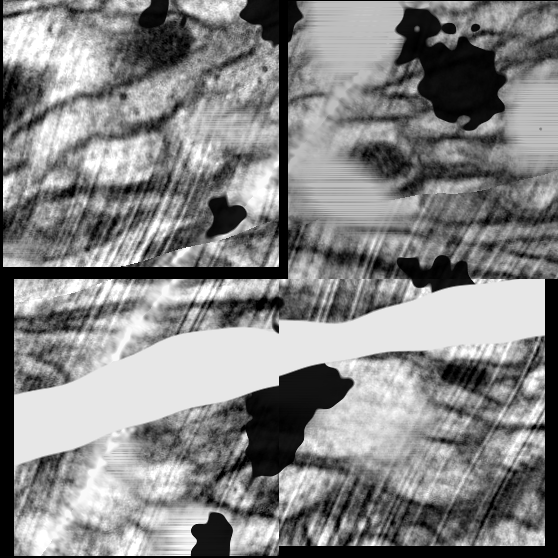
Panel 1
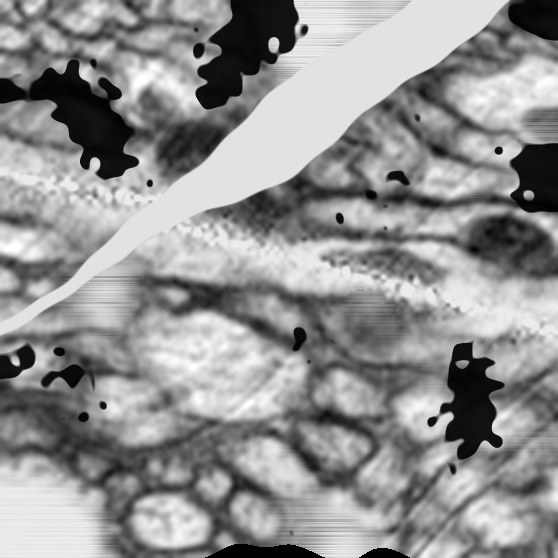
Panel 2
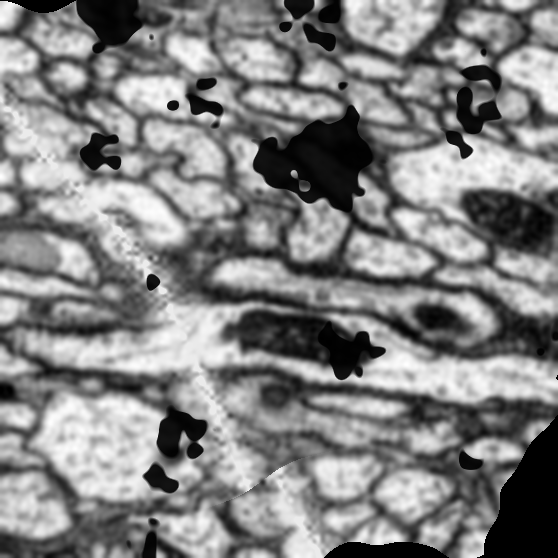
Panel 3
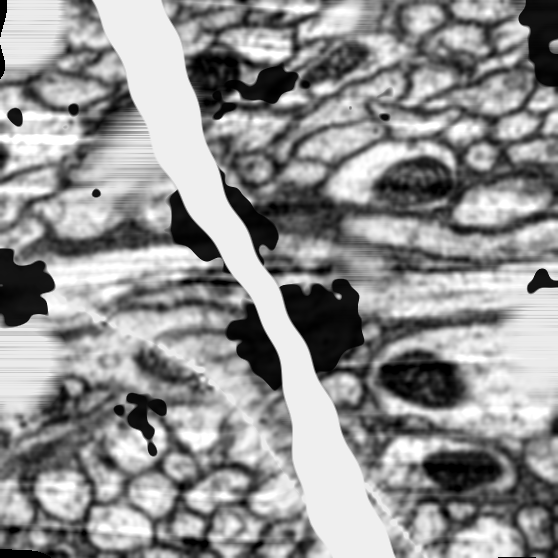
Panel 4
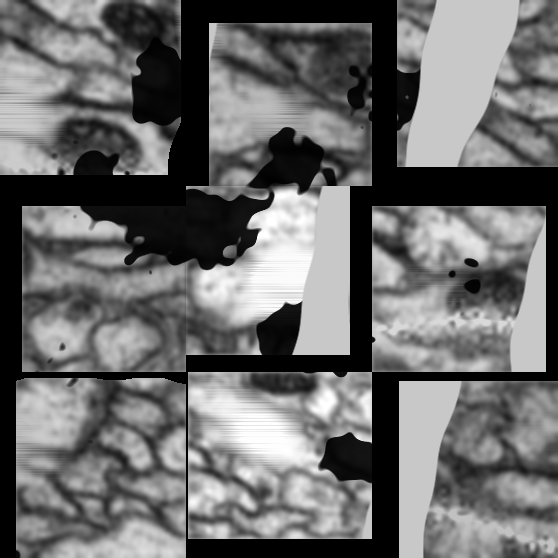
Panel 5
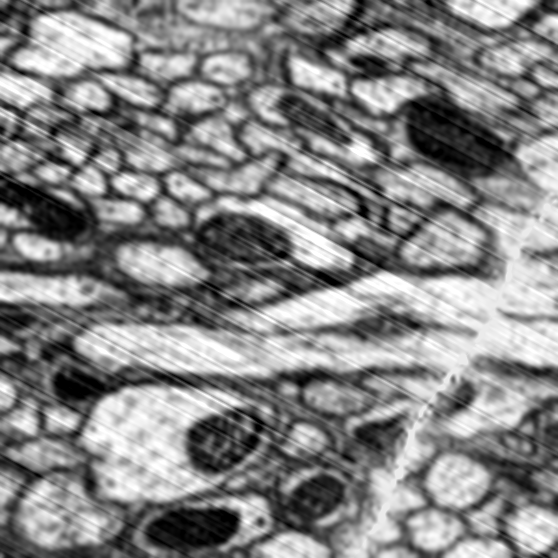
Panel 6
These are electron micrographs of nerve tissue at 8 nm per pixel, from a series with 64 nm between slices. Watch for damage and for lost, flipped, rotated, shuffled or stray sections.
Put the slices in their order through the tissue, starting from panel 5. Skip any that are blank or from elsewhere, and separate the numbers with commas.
5, 2, 3, 1, 4, 6

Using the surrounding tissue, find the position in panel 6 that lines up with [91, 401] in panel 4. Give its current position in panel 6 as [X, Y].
[515, 436]

